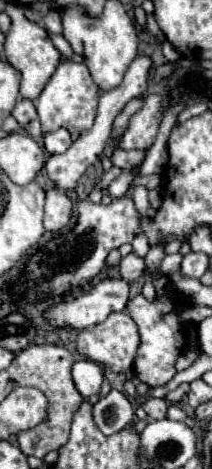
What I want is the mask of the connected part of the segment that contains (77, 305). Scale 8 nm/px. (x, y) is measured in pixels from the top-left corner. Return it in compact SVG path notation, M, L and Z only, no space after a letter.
M106 278L106 280L100 280L98 284L94 284L92 288L88 288L86 292L80 292L74 298L62 300L58 304L50 304L42 312L42 316L48 320L48 324L52 328L84 330L84 328L90 328L90 326L94 326L98 322L104 322L108 314L124 310L126 302L128 302L128 282L124 278Z

